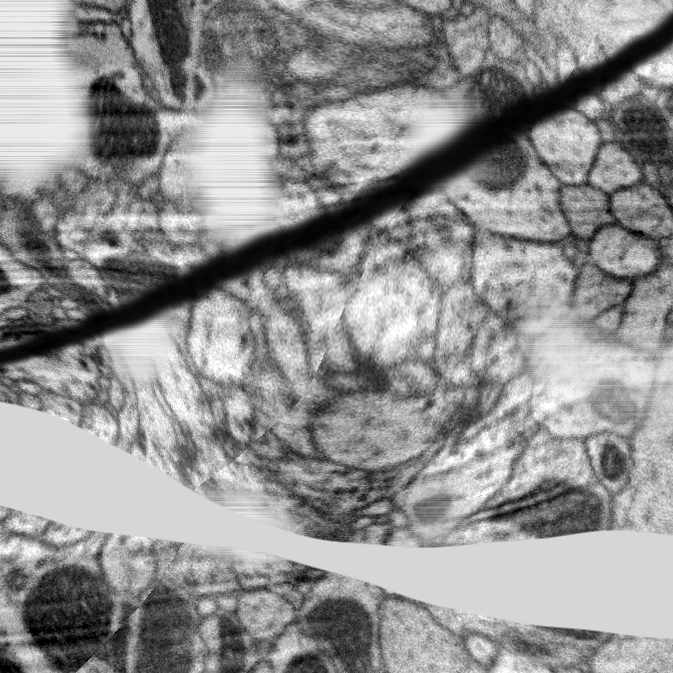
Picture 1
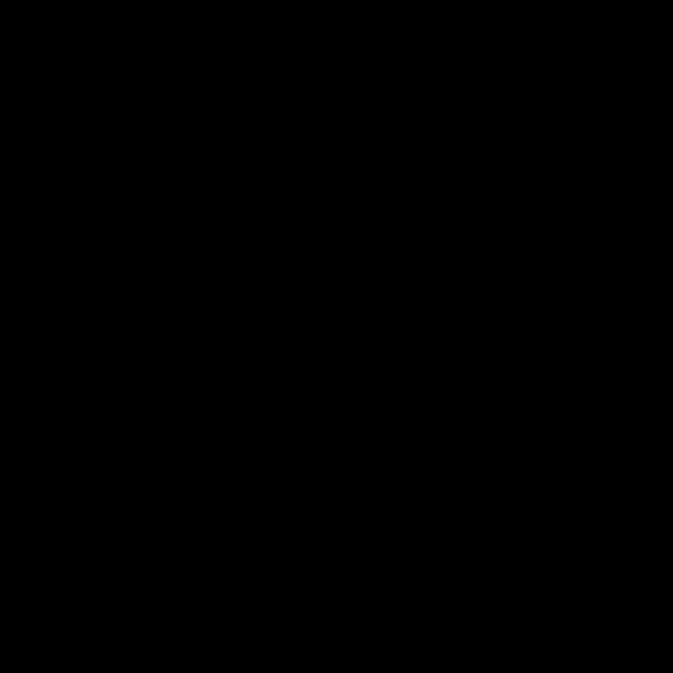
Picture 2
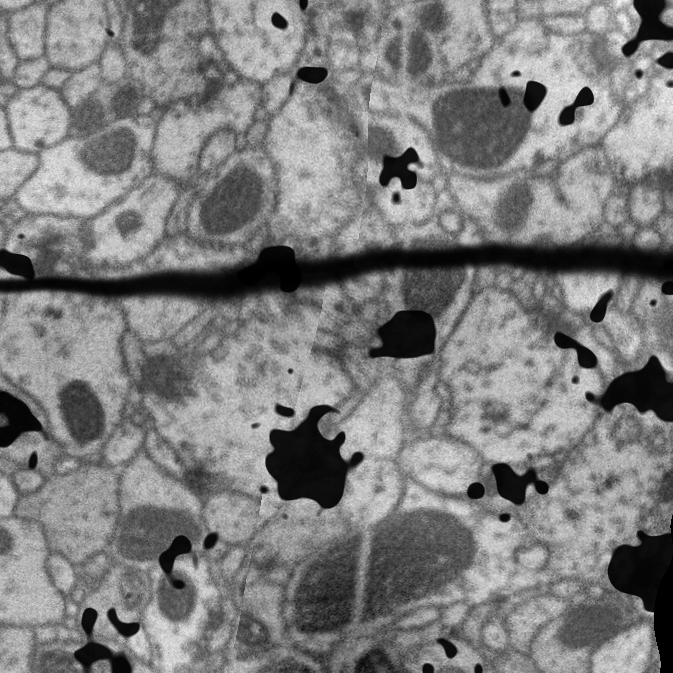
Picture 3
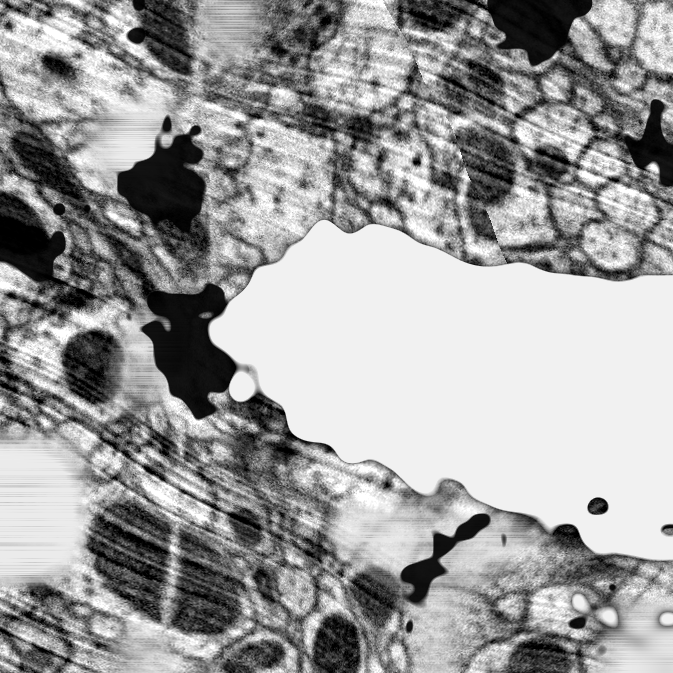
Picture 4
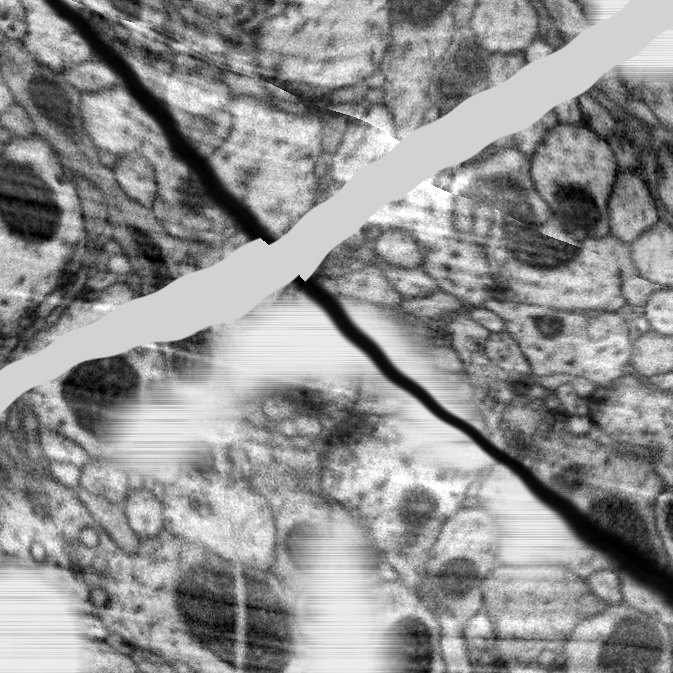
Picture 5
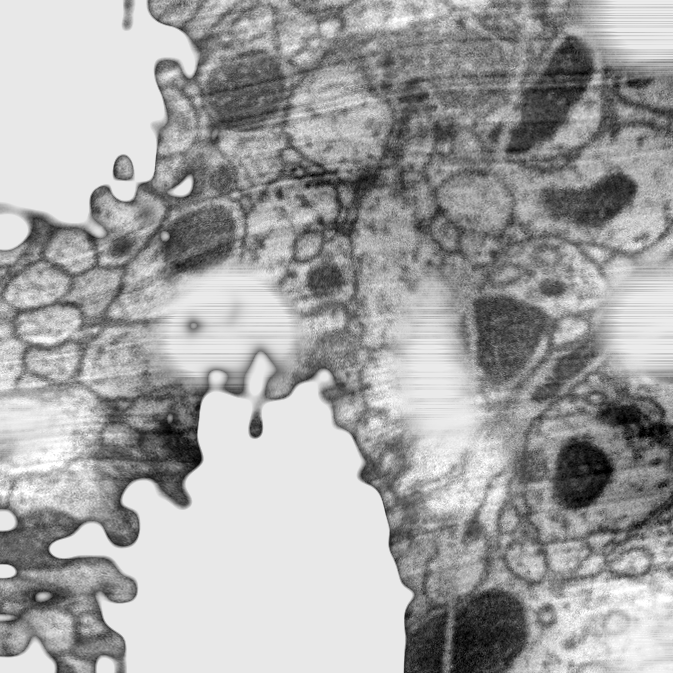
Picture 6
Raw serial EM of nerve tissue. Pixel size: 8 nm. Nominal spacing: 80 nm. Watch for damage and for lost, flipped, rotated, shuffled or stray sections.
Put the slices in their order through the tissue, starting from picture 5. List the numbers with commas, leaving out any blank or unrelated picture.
5, 4, 6, 1, 3

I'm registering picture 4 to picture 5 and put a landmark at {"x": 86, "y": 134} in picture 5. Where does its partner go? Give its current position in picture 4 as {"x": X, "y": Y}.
{"x": 70, "y": 176}

